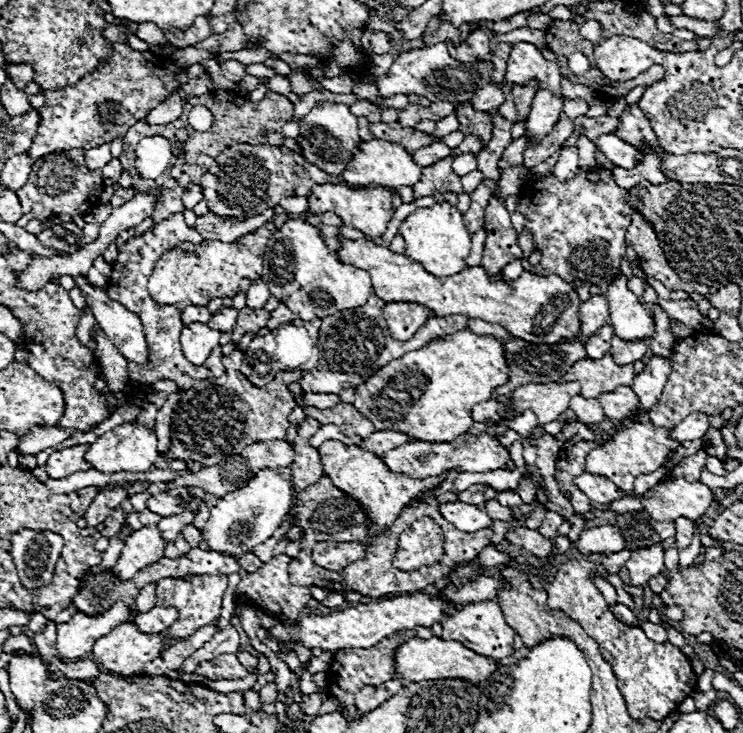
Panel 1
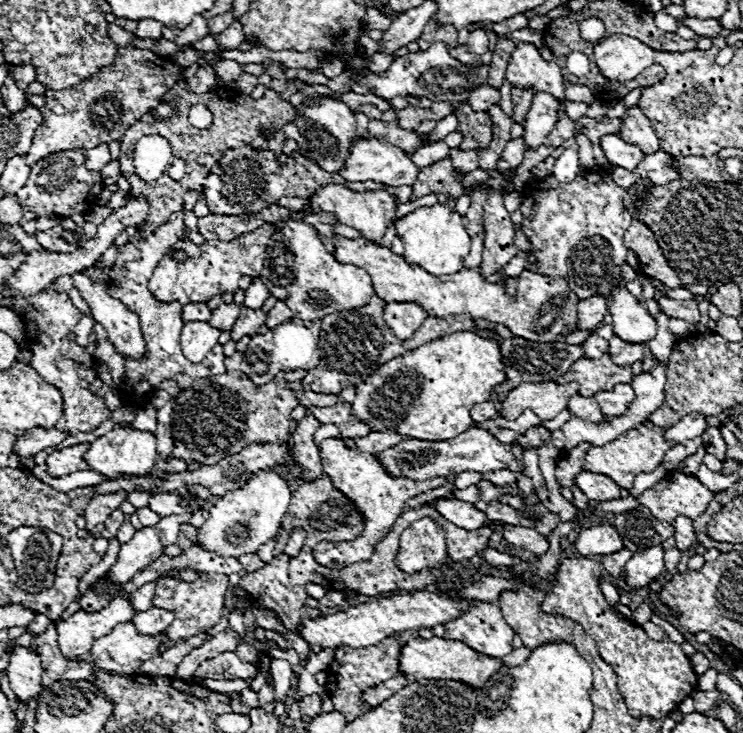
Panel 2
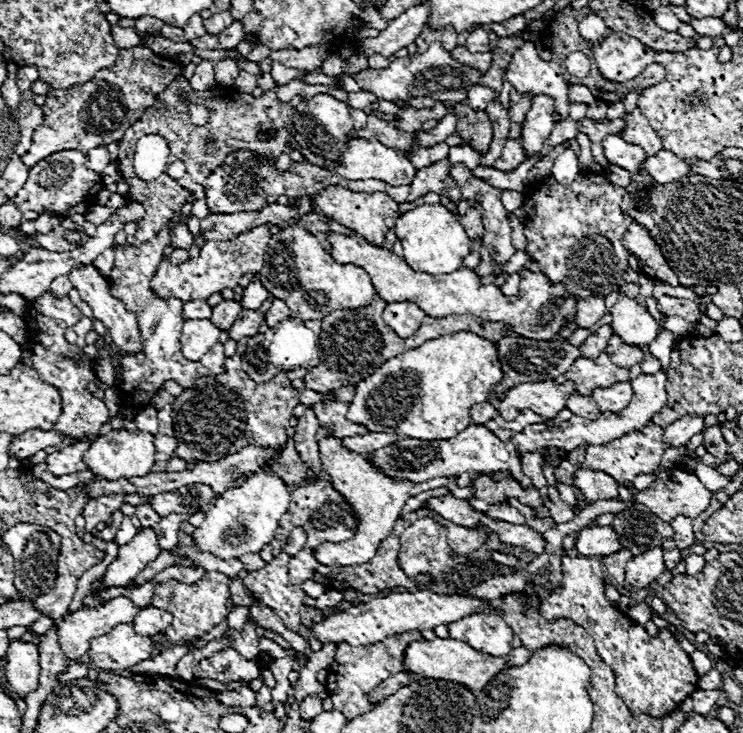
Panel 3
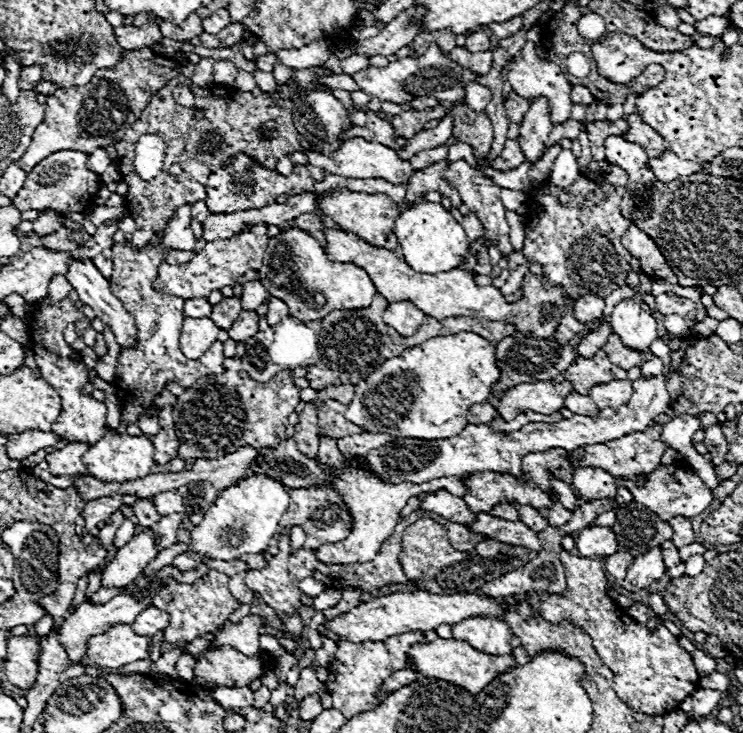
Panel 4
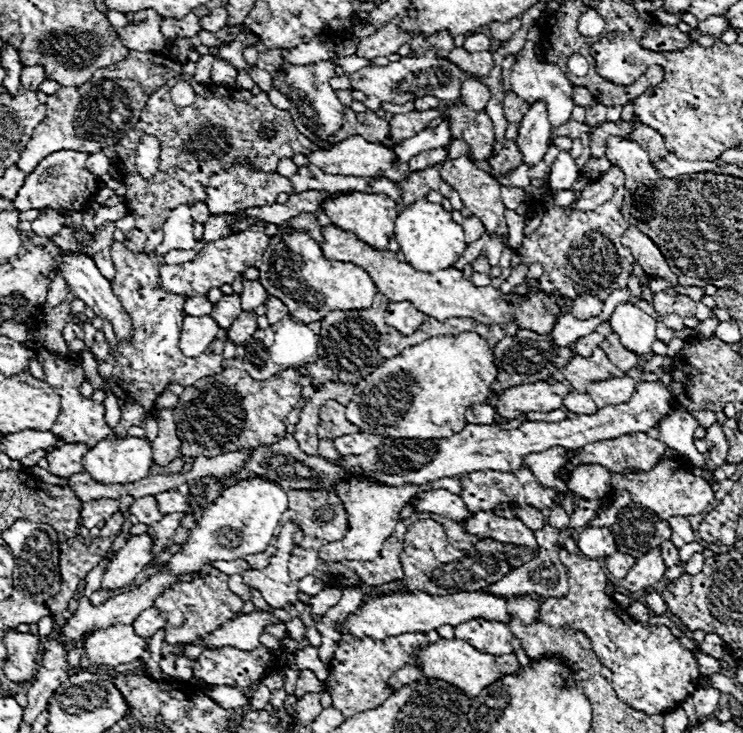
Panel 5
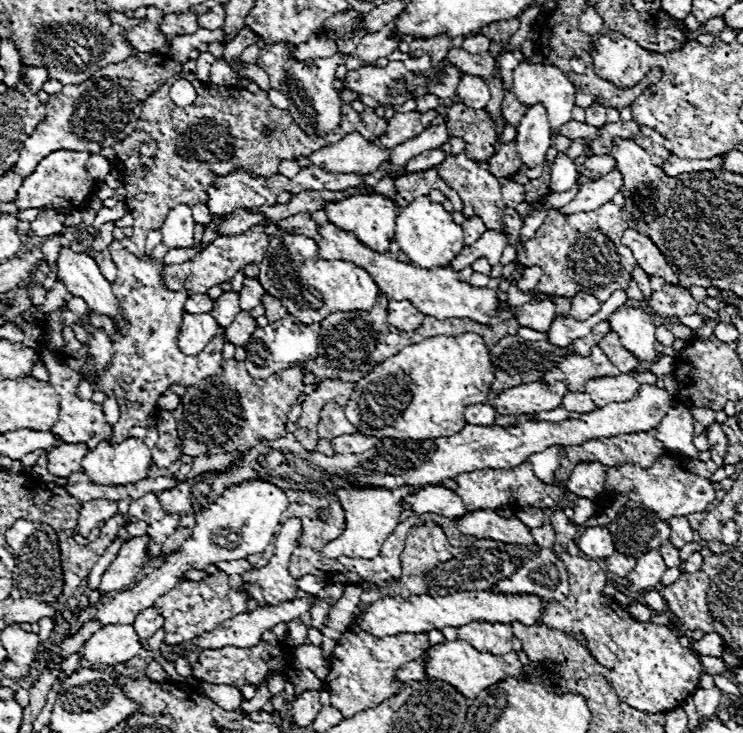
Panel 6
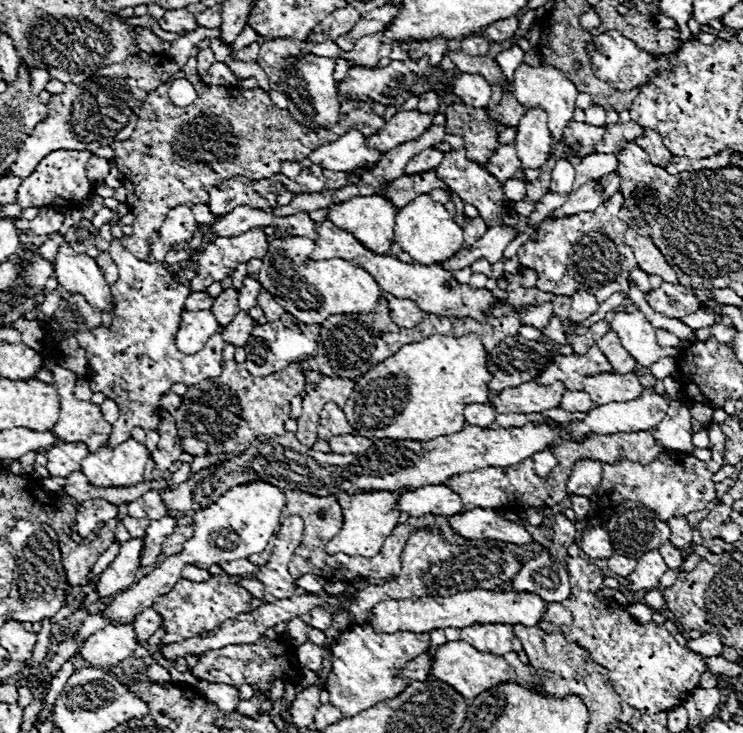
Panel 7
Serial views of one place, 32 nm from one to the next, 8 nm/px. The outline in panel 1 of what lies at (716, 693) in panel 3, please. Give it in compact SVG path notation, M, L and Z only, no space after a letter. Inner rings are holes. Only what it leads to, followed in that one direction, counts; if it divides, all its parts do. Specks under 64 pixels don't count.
M708 690L708 692L694 692L692 694L694 702L696 702L696 710L708 710L716 698L718 698L718 692L716 690Z

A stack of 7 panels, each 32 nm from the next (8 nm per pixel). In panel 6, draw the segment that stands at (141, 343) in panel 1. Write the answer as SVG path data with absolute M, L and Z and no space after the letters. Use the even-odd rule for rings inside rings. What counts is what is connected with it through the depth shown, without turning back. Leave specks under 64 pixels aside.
M62 248L60 256L58 256L58 262L56 262L56 272L74 296L84 298L84 302L96 314L112 318L114 324L118 326L118 330L124 332L124 326L128 322L120 314L118 300L112 294L112 286L100 274L94 258L90 258L86 254L72 252L70 248Z

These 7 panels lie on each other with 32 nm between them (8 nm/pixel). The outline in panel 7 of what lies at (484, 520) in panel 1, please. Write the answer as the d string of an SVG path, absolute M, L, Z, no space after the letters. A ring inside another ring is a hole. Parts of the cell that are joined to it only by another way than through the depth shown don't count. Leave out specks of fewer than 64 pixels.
M424 486L410 490L398 502L400 512L408 512L410 516L424 516L424 514L438 514L438 516L454 516L462 514L464 506L462 500L448 488L448 486Z

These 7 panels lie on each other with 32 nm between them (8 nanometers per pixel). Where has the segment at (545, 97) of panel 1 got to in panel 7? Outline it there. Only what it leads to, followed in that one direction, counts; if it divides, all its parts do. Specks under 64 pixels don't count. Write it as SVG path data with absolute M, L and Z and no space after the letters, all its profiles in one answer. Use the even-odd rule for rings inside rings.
M540 106L530 108L516 126L514 146L524 162L524 168L540 168L548 160L554 140L548 130L548 116Z

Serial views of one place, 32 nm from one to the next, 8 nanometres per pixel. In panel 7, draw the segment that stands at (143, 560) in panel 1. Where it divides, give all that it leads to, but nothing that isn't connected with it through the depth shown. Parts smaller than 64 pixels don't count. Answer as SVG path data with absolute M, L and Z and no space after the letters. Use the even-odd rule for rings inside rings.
M130 538L128 542L122 542L118 556L100 576L96 588L100 600L112 598L114 594L130 588L136 582L136 574L140 572L142 548L144 548L144 538Z

